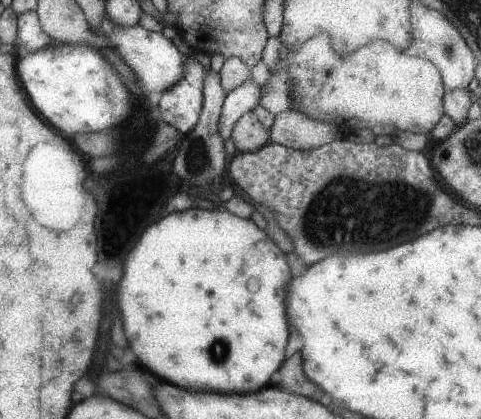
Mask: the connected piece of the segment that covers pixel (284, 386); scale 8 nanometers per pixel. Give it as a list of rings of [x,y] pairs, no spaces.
[[[299,352],[287,359],[286,363],[283,363],[279,373],[281,374],[281,381],[279,381],[277,387],[282,390],[317,402],[325,397],[325,393],[315,389],[315,385],[305,376],[301,367],[301,355],[299,355]]]

